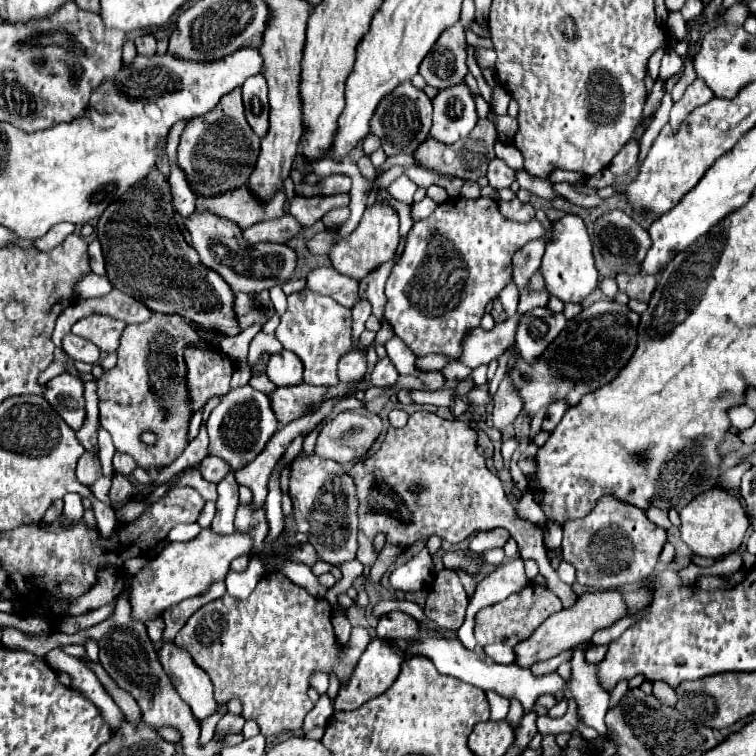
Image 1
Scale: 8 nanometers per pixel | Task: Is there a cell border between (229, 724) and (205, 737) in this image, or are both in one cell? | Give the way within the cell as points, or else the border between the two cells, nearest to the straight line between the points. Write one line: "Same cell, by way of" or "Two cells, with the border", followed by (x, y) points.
Two cells, with the border (214, 740), (214, 737), (216, 736), (216, 728), (218, 723), (223, 717), (225, 717), (225, 715), (227, 715), (227, 713), (230, 712)

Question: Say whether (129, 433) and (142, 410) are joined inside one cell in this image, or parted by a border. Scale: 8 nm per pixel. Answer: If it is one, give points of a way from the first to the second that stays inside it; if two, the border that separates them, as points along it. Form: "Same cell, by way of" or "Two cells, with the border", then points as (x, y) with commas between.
Same cell, by way of (133, 419)

